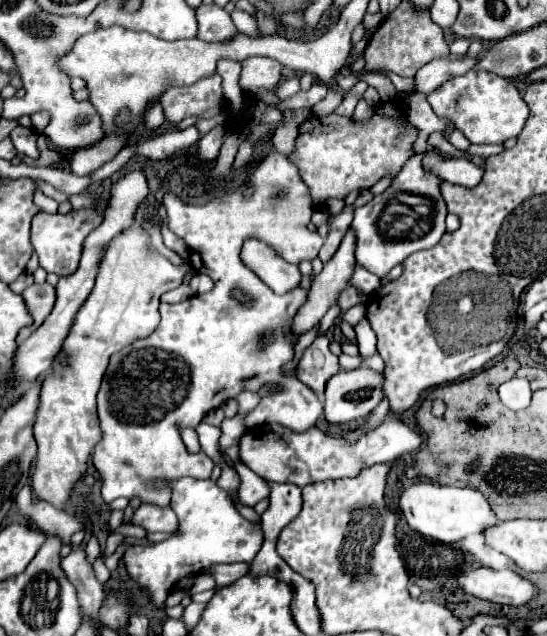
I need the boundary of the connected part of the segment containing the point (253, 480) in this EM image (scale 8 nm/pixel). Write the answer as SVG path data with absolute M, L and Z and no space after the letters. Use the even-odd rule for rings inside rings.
M235 463L234 469L240 476L240 488L238 488L238 496L240 502L246 506L256 506L260 500L268 498L268 482L260 476L256 476L254 472L250 472L242 463Z

